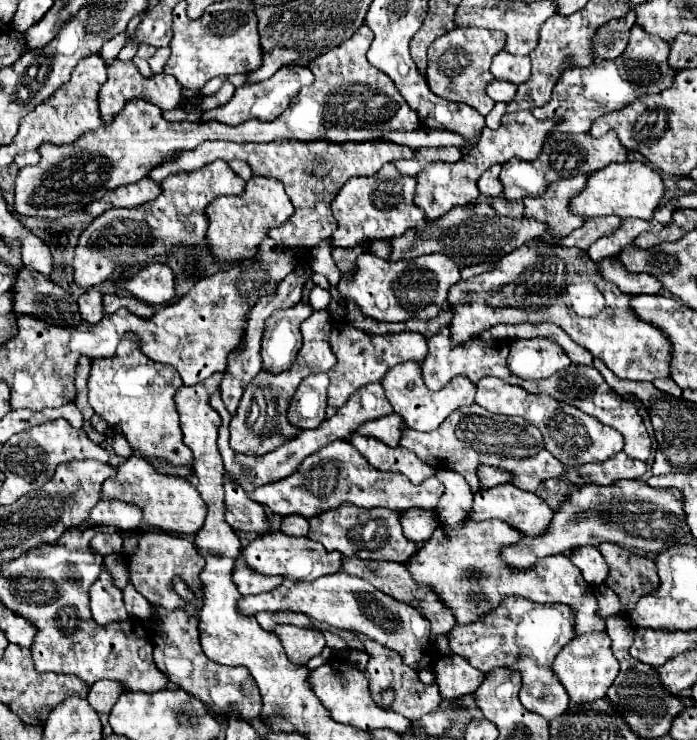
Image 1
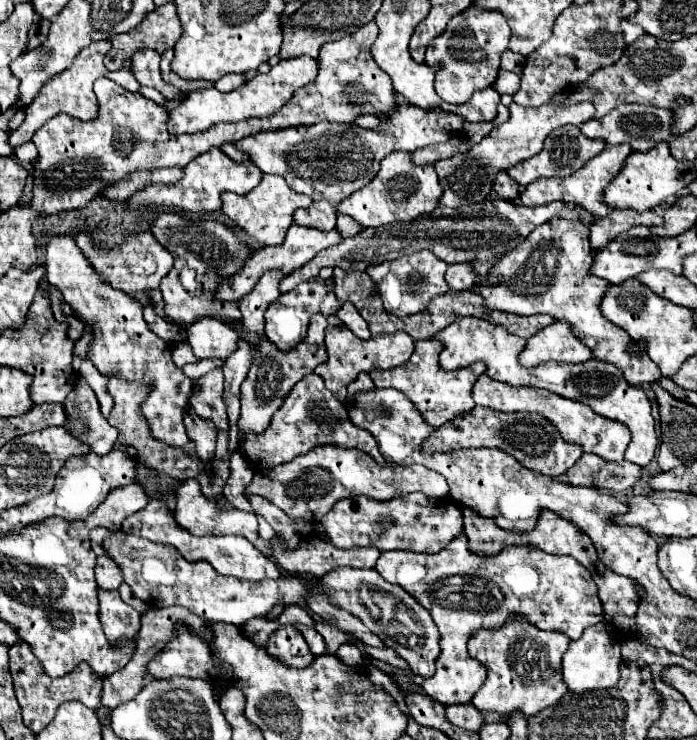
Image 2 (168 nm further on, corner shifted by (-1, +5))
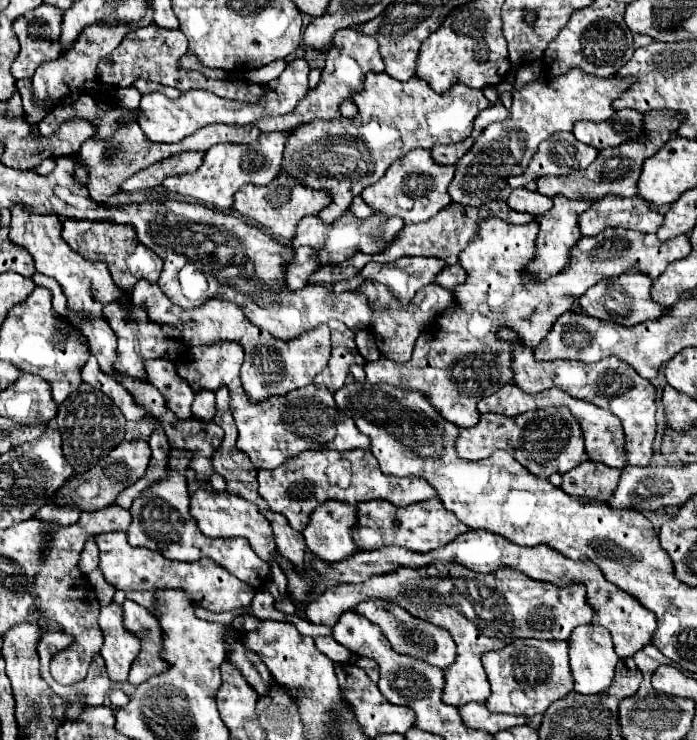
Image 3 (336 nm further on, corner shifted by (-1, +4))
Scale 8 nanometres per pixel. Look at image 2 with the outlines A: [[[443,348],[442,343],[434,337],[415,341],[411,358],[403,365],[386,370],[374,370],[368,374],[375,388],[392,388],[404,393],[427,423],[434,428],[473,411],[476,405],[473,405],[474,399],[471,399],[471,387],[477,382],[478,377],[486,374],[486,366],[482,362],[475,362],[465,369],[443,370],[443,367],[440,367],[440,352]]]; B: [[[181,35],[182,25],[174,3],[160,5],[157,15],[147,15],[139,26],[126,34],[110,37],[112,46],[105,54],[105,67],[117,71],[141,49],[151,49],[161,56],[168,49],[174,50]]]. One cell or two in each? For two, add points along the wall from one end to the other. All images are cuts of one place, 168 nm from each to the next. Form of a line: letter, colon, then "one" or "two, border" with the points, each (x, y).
A: one
B: one

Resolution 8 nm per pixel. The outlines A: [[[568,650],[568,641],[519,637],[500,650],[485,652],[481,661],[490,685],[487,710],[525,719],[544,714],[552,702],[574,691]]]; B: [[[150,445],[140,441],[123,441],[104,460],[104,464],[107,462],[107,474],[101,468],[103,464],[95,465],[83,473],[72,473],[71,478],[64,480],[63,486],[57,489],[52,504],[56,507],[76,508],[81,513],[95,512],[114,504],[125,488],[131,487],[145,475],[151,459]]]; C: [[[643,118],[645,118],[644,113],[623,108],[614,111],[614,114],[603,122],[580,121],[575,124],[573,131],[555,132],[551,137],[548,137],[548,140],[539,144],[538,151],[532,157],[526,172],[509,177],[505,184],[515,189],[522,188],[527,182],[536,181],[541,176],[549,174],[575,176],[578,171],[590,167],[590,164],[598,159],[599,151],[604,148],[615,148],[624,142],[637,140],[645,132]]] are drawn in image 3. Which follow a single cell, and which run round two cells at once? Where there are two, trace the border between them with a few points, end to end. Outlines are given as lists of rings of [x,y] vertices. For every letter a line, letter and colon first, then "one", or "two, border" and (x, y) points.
A: one
B: one
C: two, border (572, 131), (580, 141), (592, 145), (598, 151)

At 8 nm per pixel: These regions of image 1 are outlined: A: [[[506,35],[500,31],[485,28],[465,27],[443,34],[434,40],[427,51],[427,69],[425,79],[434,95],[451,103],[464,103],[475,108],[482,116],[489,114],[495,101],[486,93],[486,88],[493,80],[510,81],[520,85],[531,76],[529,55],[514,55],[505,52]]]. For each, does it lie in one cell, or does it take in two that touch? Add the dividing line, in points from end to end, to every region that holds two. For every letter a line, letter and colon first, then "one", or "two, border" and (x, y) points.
A: two, border (502, 50), (491, 60), (489, 72), (495, 78)

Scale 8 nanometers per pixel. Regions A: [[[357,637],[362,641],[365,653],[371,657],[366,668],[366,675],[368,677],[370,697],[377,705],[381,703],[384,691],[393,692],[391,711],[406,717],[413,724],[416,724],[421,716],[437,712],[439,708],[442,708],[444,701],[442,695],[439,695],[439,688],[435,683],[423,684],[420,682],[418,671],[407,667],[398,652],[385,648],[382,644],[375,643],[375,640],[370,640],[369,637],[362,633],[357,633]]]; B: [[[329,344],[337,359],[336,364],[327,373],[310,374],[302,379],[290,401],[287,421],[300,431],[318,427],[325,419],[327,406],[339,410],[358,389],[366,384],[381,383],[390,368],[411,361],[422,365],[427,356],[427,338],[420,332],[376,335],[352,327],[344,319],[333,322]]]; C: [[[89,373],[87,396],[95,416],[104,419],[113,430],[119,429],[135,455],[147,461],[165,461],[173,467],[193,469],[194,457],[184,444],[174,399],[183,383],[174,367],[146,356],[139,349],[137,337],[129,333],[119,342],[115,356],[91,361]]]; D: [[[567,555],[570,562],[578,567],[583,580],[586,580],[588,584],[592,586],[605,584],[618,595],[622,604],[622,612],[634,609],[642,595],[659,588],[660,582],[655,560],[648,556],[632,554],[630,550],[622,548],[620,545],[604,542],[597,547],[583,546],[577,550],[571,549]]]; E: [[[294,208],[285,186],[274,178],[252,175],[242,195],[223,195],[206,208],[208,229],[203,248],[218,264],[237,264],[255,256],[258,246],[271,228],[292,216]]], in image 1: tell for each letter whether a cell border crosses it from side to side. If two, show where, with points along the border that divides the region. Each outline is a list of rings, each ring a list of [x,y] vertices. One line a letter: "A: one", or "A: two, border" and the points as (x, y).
A: one
B: two, border (327, 373), (329, 378), (325, 401), (327, 405)
C: one
D: two, border (597, 546), (608, 568), (604, 583)
E: one

